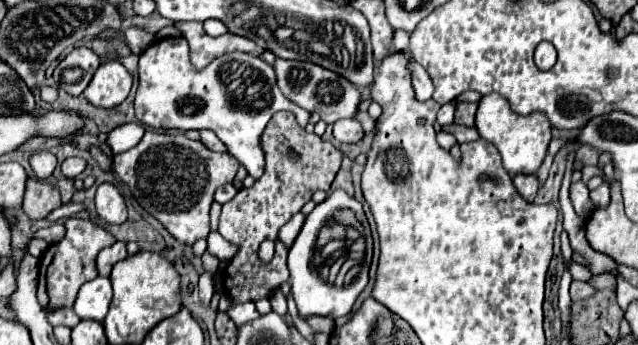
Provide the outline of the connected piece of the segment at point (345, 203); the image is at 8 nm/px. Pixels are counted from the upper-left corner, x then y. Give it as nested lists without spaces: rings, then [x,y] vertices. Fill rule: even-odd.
[[[334,190],[322,204],[318,204],[306,216],[306,222],[304,222],[302,230],[300,230],[296,242],[292,244],[290,252],[288,252],[288,268],[290,268],[290,280],[292,280],[290,286],[292,286],[296,308],[298,308],[298,314],[300,314],[302,320],[308,320],[310,316],[328,316],[332,320],[344,318],[346,314],[350,314],[356,298],[360,296],[360,292],[368,284],[368,270],[362,270],[358,274],[358,280],[354,280],[354,284],[348,284],[346,288],[334,288],[334,286],[328,286],[324,280],[318,280],[318,272],[314,272],[314,268],[310,268],[310,256],[314,256],[314,240],[318,240],[318,232],[320,232],[322,224],[326,224],[326,220],[336,210],[352,210],[352,212],[356,212],[358,220],[362,220],[362,216],[364,216],[362,204],[358,200],[348,196],[344,190]]]

